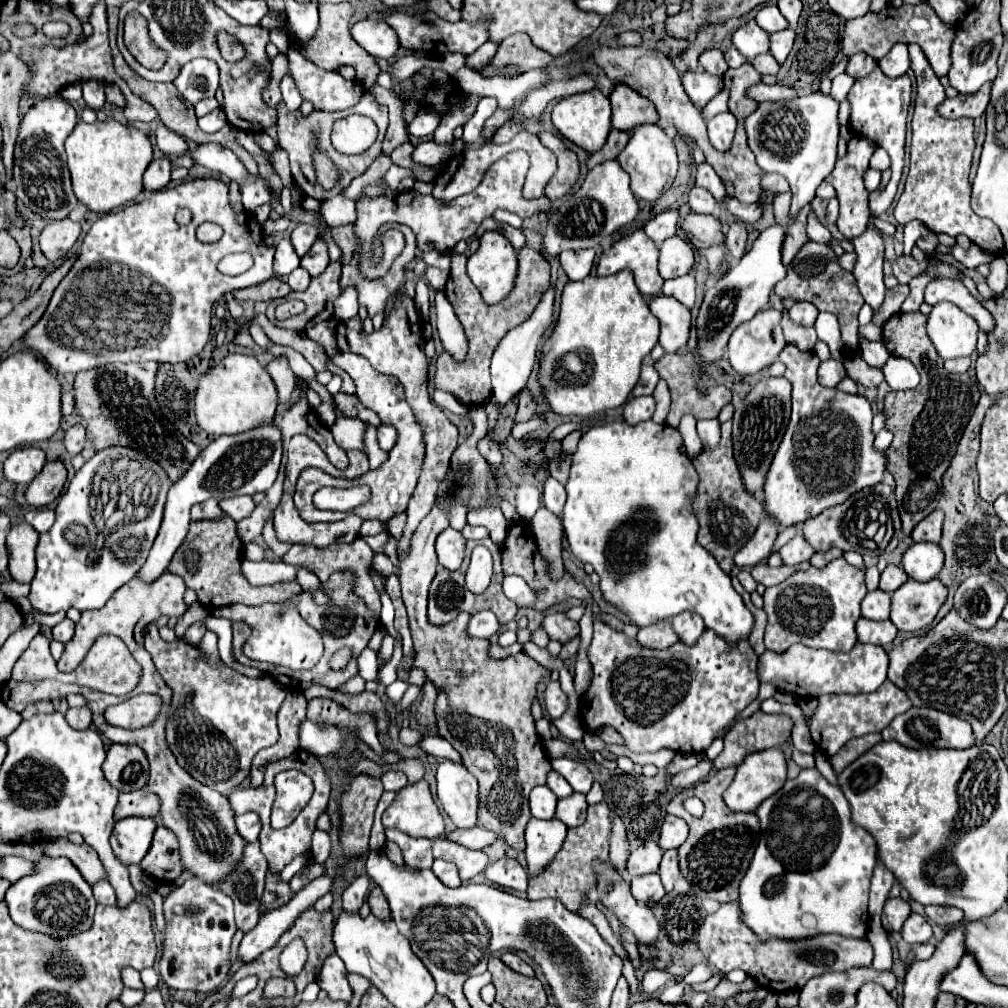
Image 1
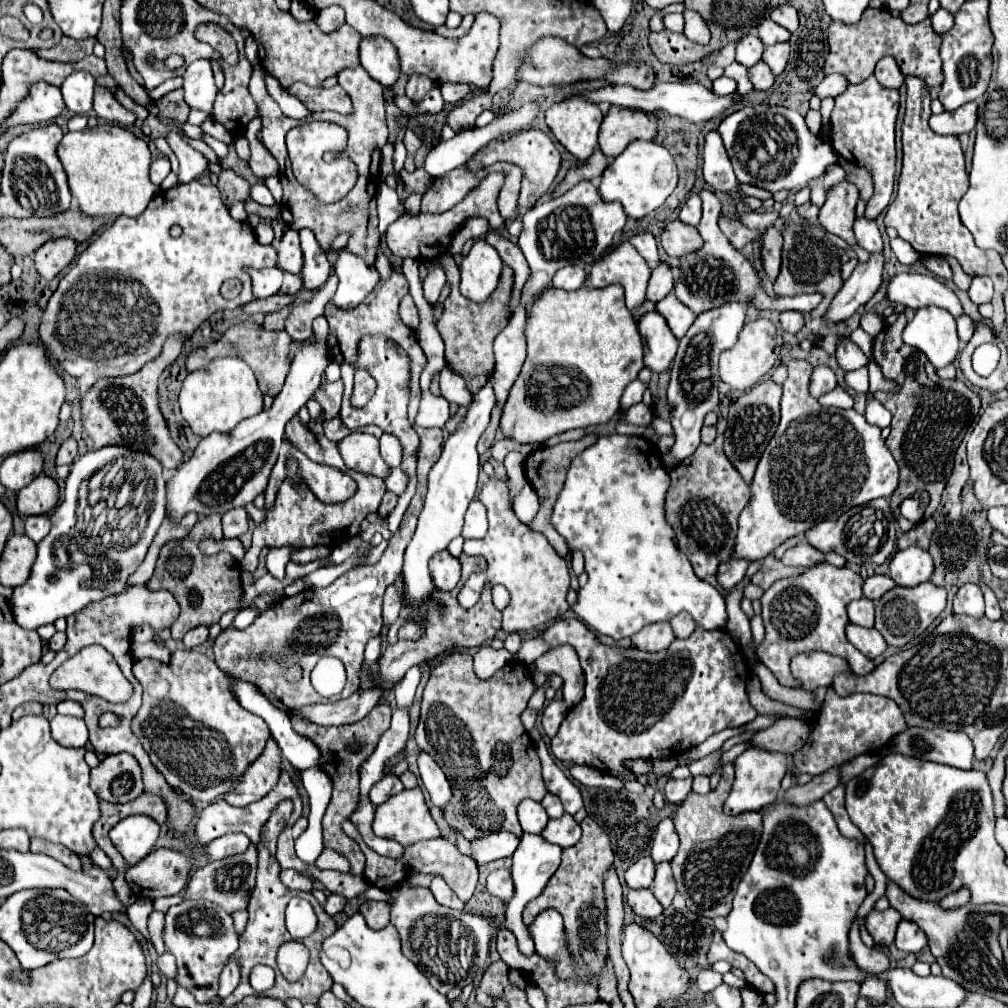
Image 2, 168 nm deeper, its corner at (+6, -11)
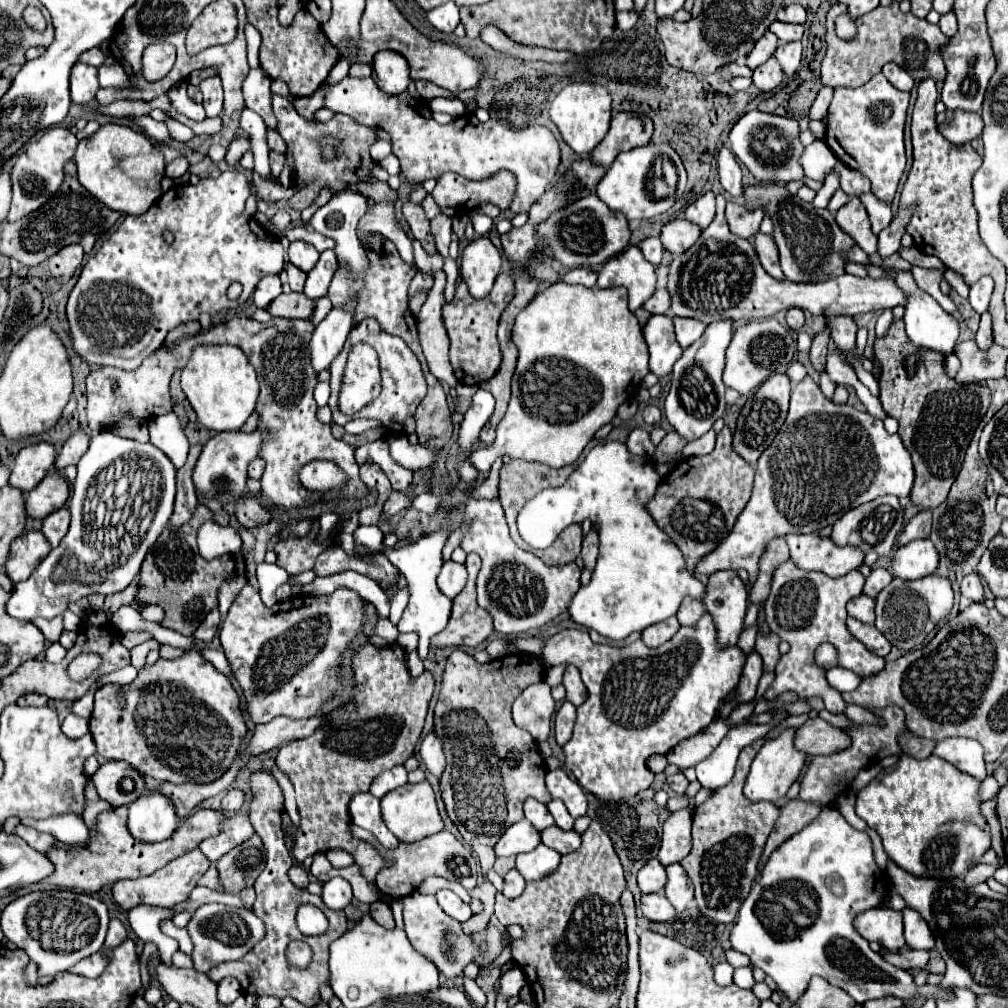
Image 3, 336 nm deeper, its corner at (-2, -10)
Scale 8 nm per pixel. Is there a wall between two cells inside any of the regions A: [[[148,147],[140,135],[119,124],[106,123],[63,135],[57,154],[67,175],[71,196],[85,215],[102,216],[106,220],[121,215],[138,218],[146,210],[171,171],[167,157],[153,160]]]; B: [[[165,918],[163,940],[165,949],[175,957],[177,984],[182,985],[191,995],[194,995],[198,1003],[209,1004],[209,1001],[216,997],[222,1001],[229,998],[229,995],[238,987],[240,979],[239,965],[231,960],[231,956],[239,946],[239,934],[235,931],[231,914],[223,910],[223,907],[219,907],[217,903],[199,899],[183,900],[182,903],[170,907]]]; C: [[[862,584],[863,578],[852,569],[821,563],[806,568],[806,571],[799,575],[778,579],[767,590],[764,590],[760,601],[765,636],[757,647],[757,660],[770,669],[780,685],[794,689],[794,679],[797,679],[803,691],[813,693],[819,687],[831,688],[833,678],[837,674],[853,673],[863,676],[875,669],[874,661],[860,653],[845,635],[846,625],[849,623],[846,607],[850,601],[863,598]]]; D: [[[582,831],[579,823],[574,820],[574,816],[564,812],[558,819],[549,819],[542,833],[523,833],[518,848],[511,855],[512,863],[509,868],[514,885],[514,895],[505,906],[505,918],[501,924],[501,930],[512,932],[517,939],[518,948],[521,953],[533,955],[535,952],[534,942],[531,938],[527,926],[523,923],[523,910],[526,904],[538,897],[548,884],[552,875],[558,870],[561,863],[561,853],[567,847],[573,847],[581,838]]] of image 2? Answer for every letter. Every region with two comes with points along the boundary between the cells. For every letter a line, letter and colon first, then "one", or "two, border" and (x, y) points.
A: two, border (152, 159), (148, 169), (148, 176), (158, 186)
B: two, border (230, 960), (220, 971), (216, 991), (217, 996)
C: two, border (852, 672), (840, 656), (817, 650), (805, 650), (790, 660), (790, 673), (795, 678)
D: two, border (538, 834), (550, 842), (562, 849)

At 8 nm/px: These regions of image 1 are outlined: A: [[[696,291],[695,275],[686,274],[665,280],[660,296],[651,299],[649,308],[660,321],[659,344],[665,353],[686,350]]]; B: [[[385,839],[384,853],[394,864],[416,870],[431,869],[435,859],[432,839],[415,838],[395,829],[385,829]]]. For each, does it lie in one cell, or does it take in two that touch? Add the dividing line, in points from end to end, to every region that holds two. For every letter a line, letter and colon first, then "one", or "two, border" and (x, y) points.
A: two, border (662, 293), (675, 297), (689, 309)
B: two, border (386, 840), (389, 839), (399, 848), (405, 864)

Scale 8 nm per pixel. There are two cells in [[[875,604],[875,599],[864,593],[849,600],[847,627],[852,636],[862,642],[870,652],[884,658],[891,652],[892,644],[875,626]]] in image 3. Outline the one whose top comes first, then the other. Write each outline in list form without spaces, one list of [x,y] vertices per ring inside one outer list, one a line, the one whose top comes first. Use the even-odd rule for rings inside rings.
[[[862,593],[848,601],[847,615],[863,624],[875,625],[875,604],[875,599]]]
[[[848,616],[847,627],[852,636],[862,642],[873,654],[884,658],[891,652],[892,644],[886,640],[885,635],[875,625],[863,624]]]

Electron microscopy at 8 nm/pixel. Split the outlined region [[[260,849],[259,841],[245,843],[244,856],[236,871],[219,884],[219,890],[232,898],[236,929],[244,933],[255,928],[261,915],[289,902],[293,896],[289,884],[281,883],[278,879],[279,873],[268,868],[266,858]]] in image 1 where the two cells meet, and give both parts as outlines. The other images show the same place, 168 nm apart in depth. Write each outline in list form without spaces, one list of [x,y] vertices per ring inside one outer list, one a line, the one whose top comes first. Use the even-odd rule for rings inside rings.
[[[259,841],[245,843],[244,856],[236,871],[219,884],[219,890],[232,898],[236,929],[244,933],[255,928],[261,916],[259,907],[269,868],[260,849]]]
[[[268,869],[265,880],[265,890],[263,897],[261,897],[261,907],[259,907],[261,915],[282,906],[282,904],[292,899],[293,893],[291,892],[289,884],[281,883],[278,878],[278,872]]]

